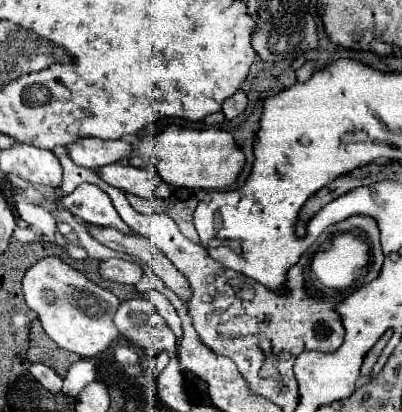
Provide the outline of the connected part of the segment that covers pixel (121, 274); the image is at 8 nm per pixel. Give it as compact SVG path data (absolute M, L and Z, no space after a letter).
M108 259L102 261L98 267L102 279L106 281L116 281L116 283L128 283L128 285L136 285L140 283L142 277L142 267L132 263L132 261L124 261L124 259Z

